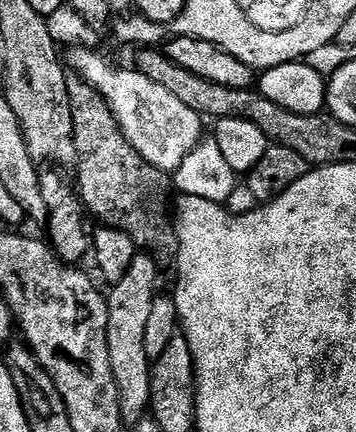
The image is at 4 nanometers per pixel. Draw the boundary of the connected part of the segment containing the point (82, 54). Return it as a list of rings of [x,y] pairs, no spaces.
[[[75,46],[68,52],[65,56],[66,65],[72,73],[93,86],[108,103],[108,108],[112,110],[128,144],[149,165],[166,174],[175,173],[203,139],[204,121],[198,112],[191,110],[175,97],[175,94],[136,69],[121,70],[109,66],[104,58],[91,51],[90,47]]]

